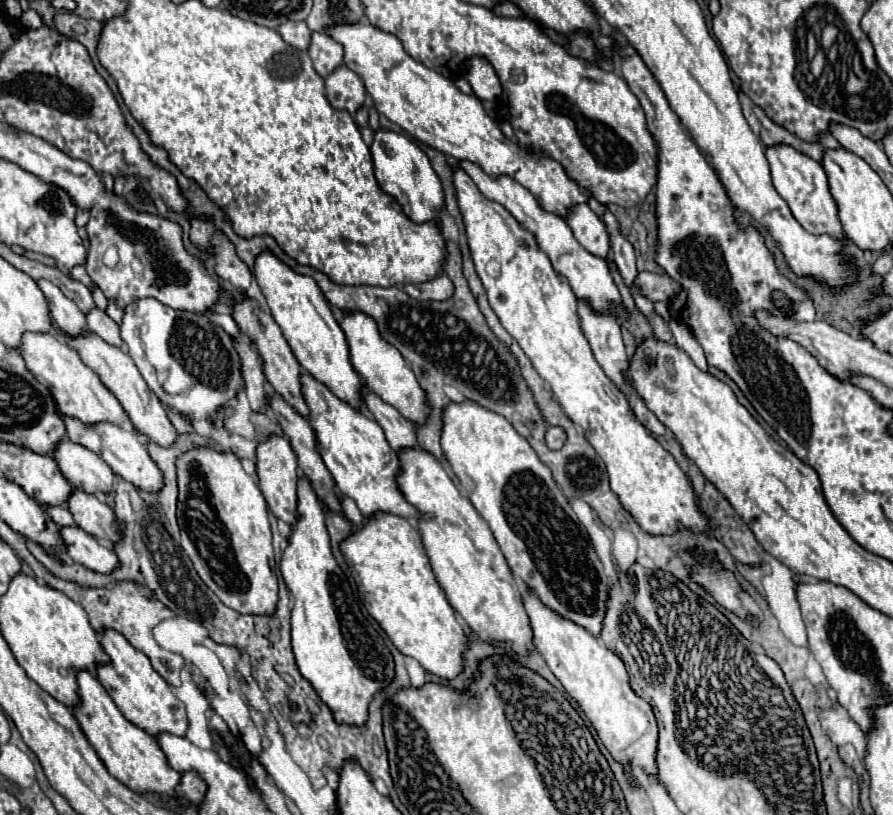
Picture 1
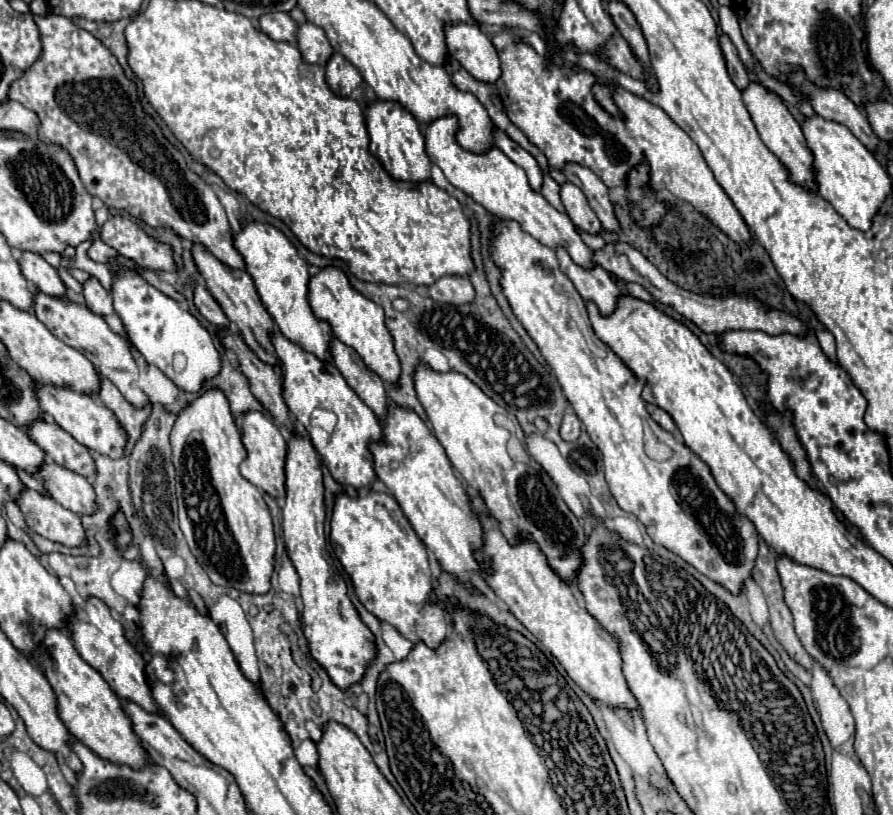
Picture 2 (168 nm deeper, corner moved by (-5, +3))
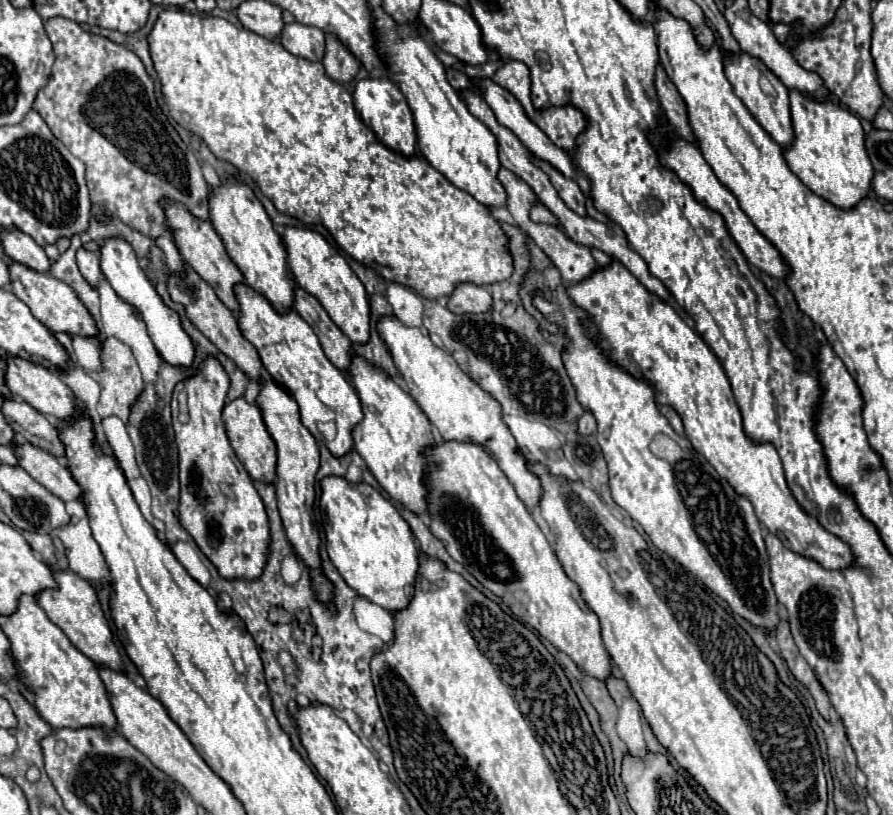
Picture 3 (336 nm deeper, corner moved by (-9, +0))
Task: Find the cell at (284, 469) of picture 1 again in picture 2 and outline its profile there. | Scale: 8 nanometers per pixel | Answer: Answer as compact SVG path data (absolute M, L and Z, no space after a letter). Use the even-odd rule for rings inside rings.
M246 412L244 420L242 420L242 428L244 428L242 442L248 452L246 460L240 466L242 476L246 480L250 480L254 486L258 486L260 490L264 490L266 494L270 494L272 498L286 498L284 466L286 466L288 442L284 438L282 430L270 418L266 418L262 412Z

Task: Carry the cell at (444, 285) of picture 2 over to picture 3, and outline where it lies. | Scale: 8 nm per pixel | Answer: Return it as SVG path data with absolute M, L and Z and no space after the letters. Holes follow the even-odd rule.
M460 283L448 301L448 309L456 315L484 313L492 307L492 295L488 289L472 283Z

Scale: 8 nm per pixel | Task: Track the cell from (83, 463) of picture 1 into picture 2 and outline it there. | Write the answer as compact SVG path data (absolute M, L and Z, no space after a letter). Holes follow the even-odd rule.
M40 420L26 428L30 438L46 452L48 460L60 464L84 478L96 476L96 464L86 446L76 442L52 420Z

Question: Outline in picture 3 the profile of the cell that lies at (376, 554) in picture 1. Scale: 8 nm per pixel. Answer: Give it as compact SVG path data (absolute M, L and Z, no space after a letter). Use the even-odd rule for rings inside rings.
M328 475L320 481L320 487L326 551L336 571L356 593L376 601L386 611L404 609L412 599L418 573L418 549L414 547L410 525L368 483L350 483L344 477Z

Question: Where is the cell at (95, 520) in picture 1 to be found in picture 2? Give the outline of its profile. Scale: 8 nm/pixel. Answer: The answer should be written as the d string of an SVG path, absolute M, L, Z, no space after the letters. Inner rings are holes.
M44 462L36 478L42 480L50 496L64 508L80 516L96 512L96 494L92 490L92 484L84 476L72 470L64 470L54 462Z

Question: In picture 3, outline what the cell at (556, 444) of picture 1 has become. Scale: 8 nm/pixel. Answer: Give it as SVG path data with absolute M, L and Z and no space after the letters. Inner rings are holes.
M586 411L586 413L580 417L580 421L578 421L578 431L580 431L582 435L592 435L592 433L596 433L596 419L594 419L594 415L592 415L590 411Z

